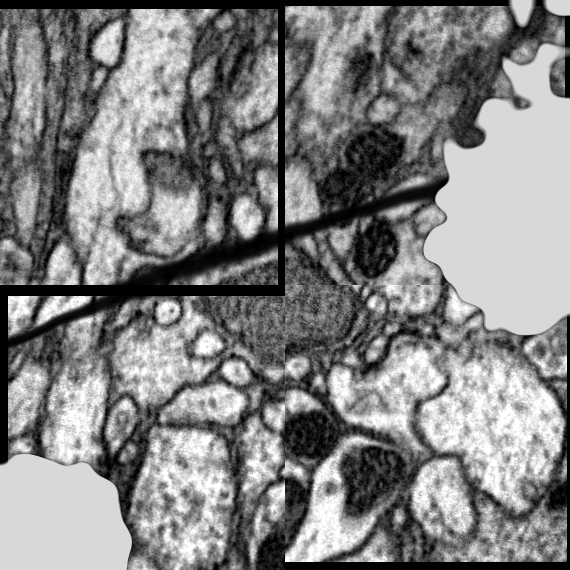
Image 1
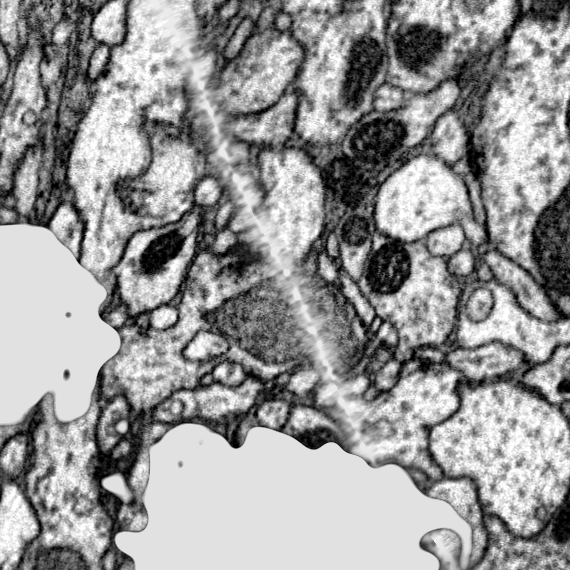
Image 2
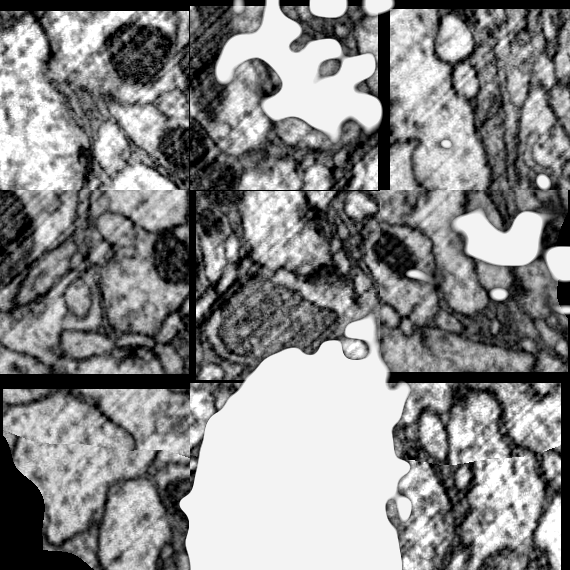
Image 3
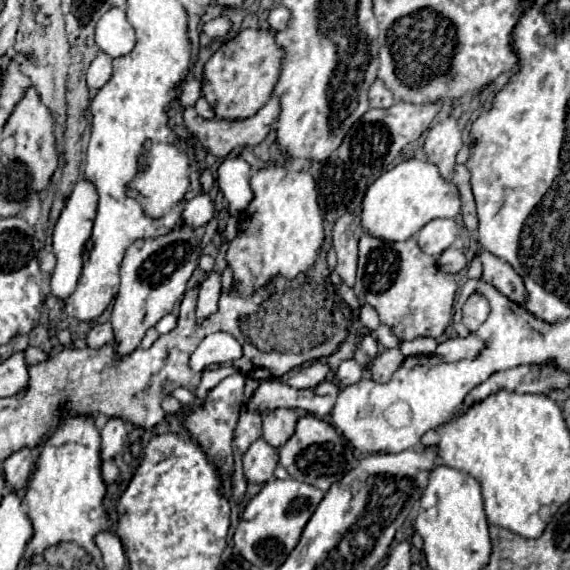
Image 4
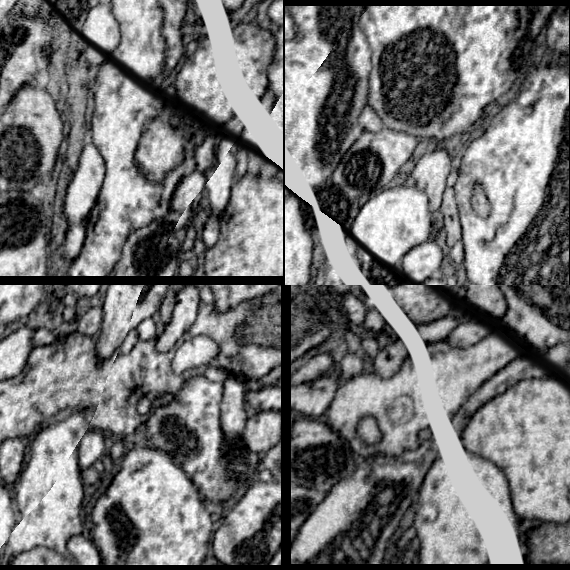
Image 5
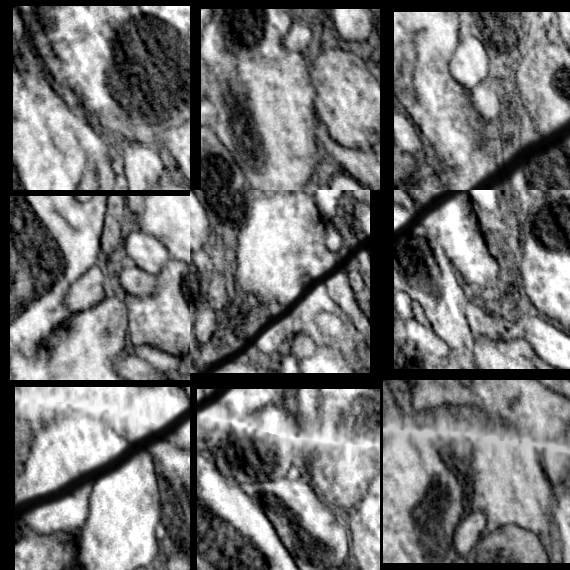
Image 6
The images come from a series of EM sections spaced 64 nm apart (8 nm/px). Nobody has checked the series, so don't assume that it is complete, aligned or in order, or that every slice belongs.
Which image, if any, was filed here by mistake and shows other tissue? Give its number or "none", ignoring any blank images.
none

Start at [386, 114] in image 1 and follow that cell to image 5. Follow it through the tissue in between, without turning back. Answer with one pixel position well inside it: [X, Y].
[368, 121]

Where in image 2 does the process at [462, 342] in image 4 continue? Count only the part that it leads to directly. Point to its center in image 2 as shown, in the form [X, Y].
[491, 361]

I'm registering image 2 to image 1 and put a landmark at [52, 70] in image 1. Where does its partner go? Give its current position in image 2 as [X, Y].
[55, 50]

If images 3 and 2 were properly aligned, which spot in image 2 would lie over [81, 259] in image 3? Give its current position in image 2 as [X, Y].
[478, 271]

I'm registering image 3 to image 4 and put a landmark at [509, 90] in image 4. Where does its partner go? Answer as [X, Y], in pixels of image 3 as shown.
[47, 100]

